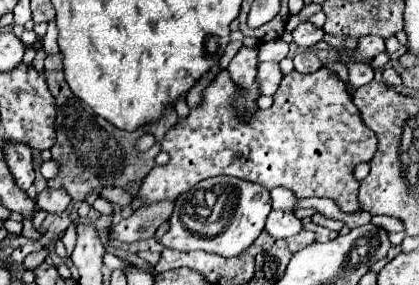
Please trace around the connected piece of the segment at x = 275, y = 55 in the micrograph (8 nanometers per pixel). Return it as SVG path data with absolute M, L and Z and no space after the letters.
M281 38L259 45L258 61L282 61L288 55L288 44Z

